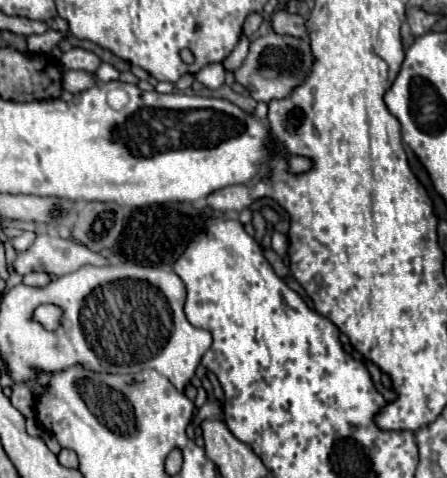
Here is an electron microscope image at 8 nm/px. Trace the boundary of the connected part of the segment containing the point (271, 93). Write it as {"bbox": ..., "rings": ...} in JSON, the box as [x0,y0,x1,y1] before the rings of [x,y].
{"bbox":[233,32,313,104],"rings":[[[269,32],[265,36],[251,40],[247,58],[233,74],[235,74],[235,80],[243,84],[257,102],[269,104],[271,100],[289,96],[293,88],[299,88],[301,84],[305,84],[311,72],[311,66],[313,66],[313,54],[311,54],[307,38],[295,38],[287,34]]]}

